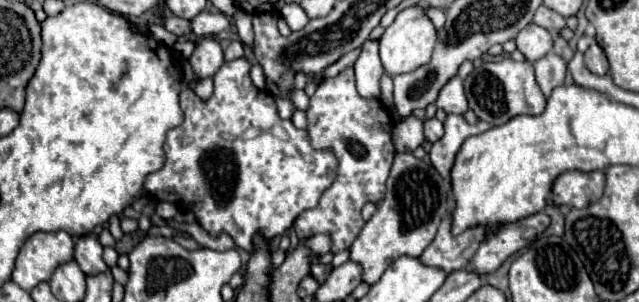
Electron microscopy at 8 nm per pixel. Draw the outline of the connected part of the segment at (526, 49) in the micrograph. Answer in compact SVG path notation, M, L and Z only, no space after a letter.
M530 23L528 27L524 27L518 35L516 35L516 47L518 51L526 57L526 61L534 63L540 57L544 57L550 49L552 49L552 35L548 31L544 31L542 27L536 27L534 23Z

